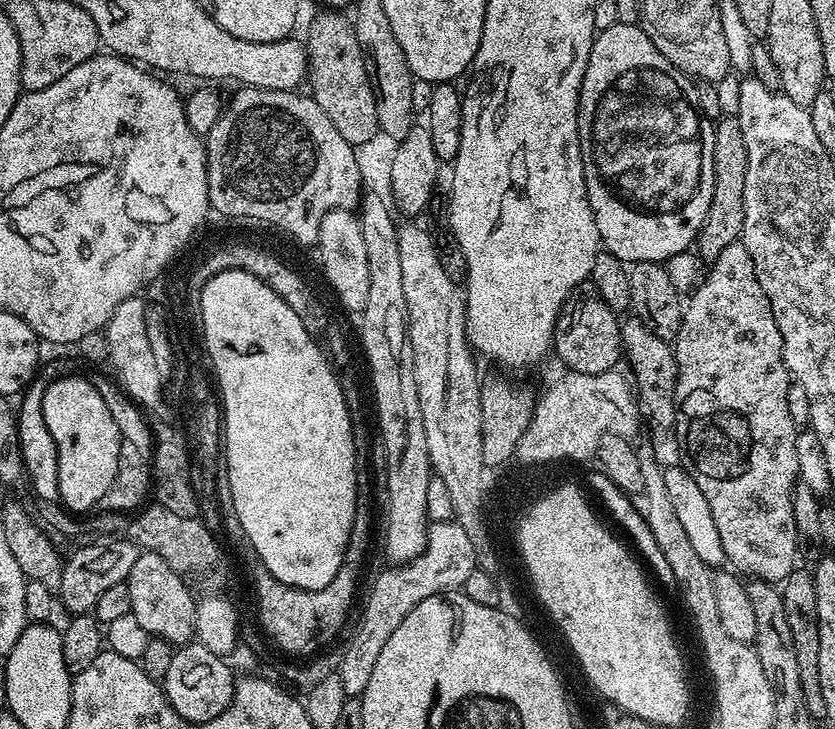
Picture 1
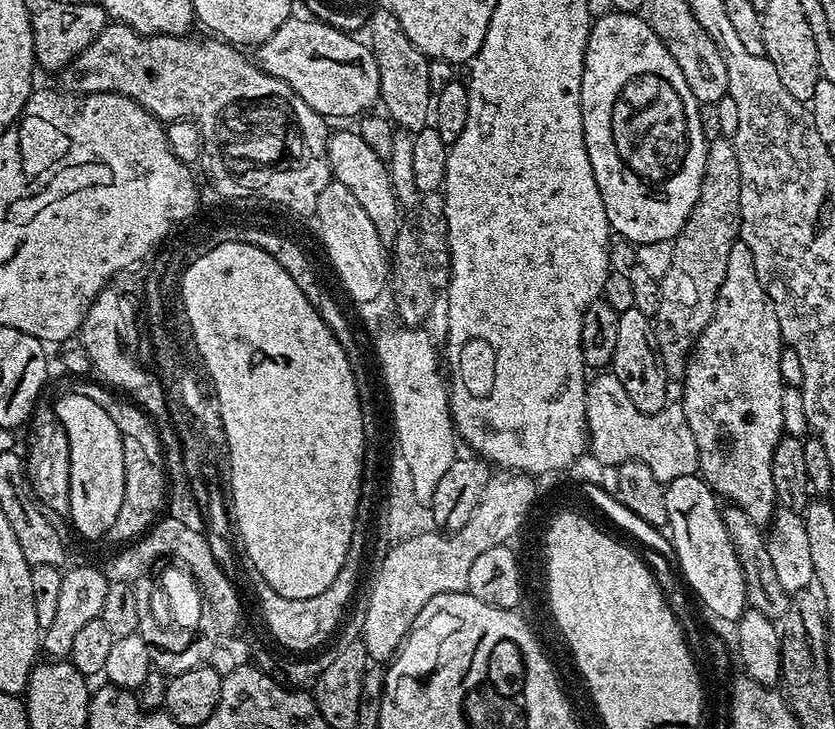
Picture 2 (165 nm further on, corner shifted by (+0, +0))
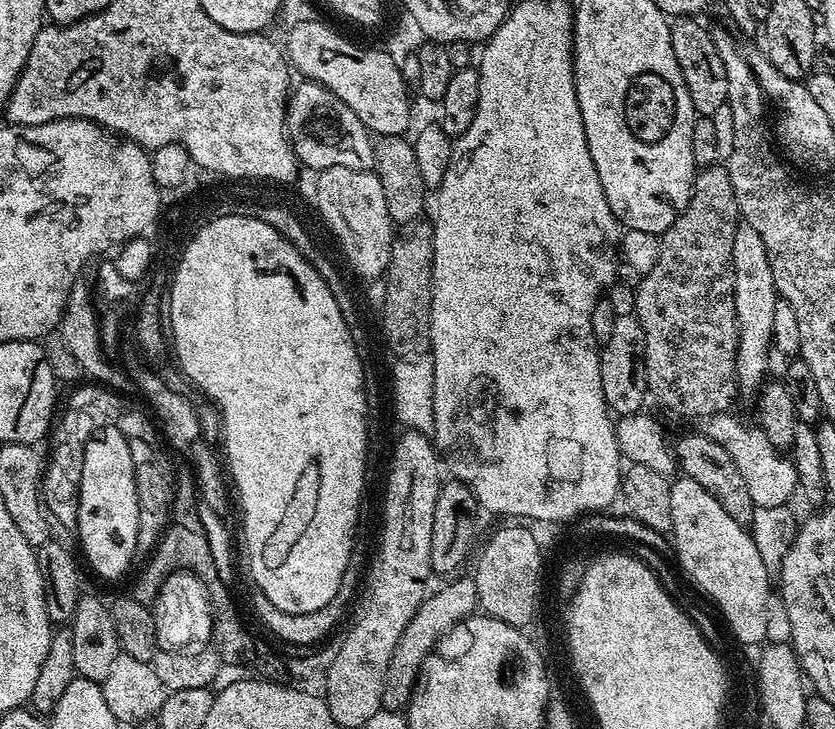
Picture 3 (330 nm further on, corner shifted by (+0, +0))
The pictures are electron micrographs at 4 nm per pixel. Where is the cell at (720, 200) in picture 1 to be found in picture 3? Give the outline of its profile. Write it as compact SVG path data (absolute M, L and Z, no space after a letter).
M723 163L711 164L709 168L697 171L696 178L692 182L692 196L684 207L680 217L660 236L660 249L658 250L658 262L654 270L643 273L639 284L636 285L636 311L634 315L642 326L642 334L646 334L646 350L644 351L644 365L646 366L646 378L648 379L649 393L664 408L677 412L680 416L719 416L727 413L732 404L732 399L738 393L738 381L736 379L736 351L738 350L738 318L734 310L734 274L732 273L732 255L734 254L734 234L736 227L742 222L740 207L734 198L734 186L730 182L730 174Z

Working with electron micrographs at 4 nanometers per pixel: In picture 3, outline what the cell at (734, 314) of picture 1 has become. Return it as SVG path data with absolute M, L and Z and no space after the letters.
M741 222L734 234L732 255L734 274L734 310L738 318L738 350L736 351L736 379L739 387L759 389L765 383L768 372L768 352L773 351L772 331L774 308L778 301L774 274L762 246L762 236L754 226Z

